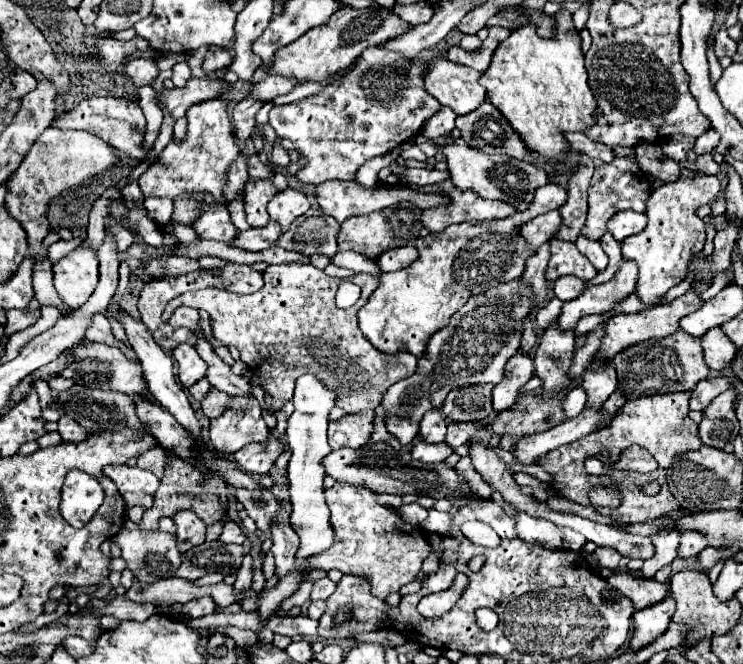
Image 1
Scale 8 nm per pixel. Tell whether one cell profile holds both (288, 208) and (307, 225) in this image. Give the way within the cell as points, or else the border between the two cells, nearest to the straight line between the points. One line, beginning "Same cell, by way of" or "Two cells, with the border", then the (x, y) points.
Two cells, with the border (283, 232), (288, 231), (288, 228), (293, 224), (293, 221), (295, 219), (298, 219), (298, 216), (305, 215)

